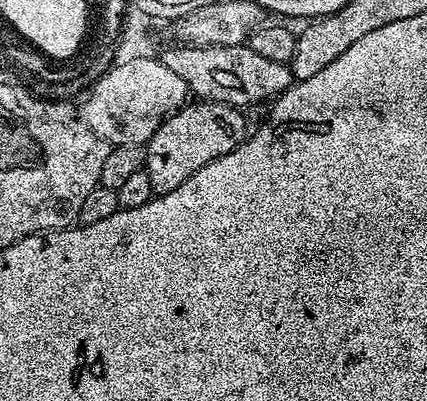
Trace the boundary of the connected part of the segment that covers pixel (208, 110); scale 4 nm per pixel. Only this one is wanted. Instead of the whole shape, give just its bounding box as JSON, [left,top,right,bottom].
[144,100,245,195]

